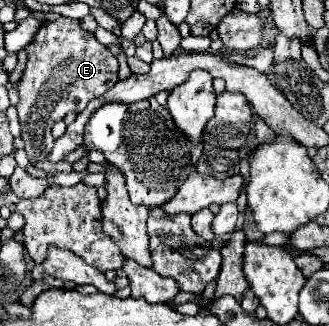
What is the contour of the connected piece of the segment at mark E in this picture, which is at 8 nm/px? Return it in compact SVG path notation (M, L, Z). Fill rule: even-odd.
M68 17L42 23L34 41L26 47L26 53L28 63L18 85L20 103L16 109L22 127L20 137L26 143L24 151L34 165L36 161L44 161L48 157L54 145L50 129L56 121L64 119L70 111L84 111L92 99L102 97L118 83L118 61L102 43L94 39L94 35L84 33L76 19Z

